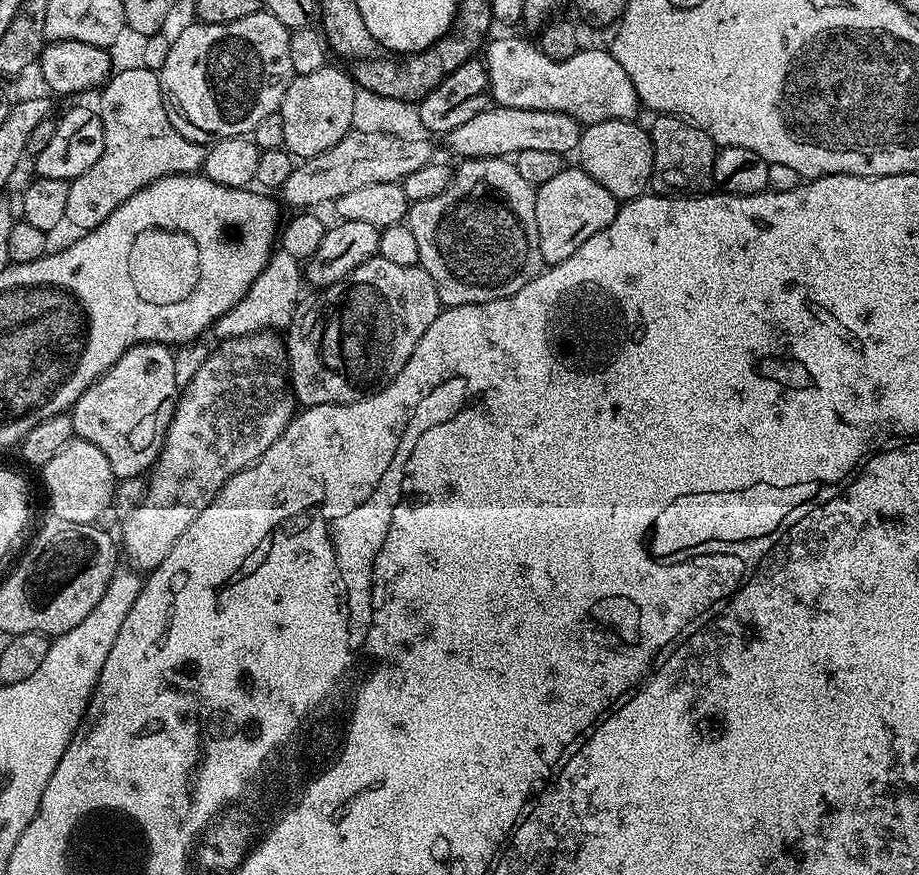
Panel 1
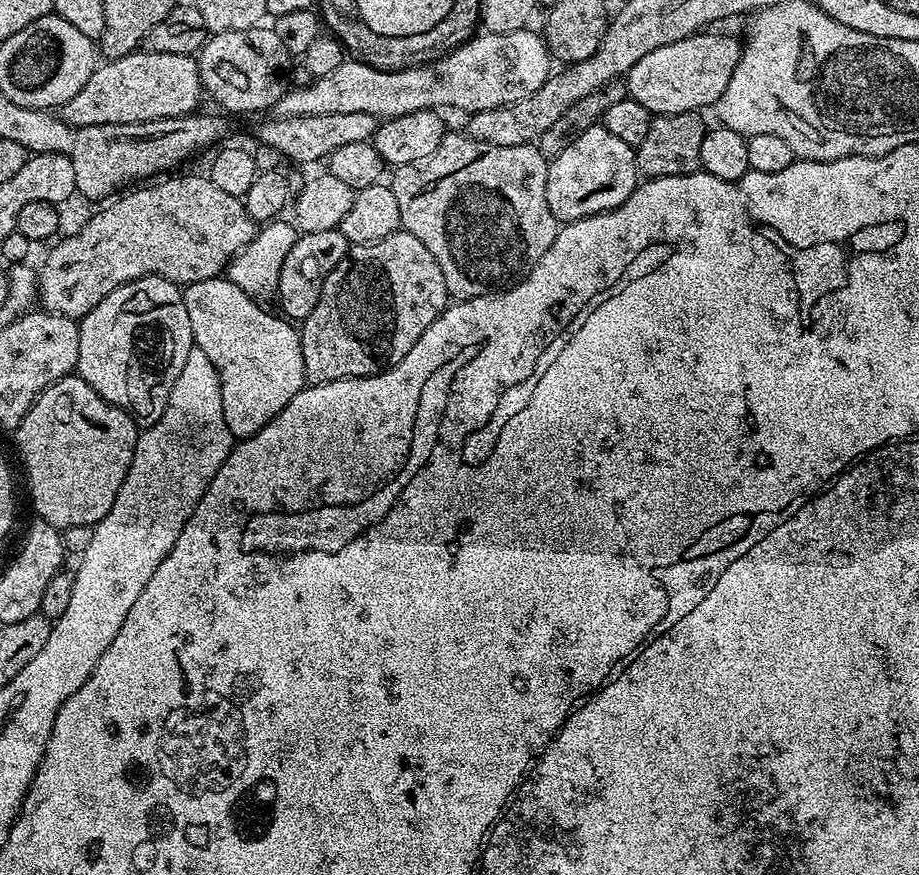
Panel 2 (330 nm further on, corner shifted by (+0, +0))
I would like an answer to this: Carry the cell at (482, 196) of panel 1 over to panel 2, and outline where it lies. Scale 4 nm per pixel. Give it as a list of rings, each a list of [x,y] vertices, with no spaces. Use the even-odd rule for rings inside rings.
[[[449,131],[434,154],[395,169],[390,179],[394,198],[398,198],[401,229],[414,234],[430,250],[442,270],[442,278],[446,278],[449,297],[457,301],[491,296],[527,276],[538,258],[550,250],[558,231],[558,222],[546,202],[549,161],[539,147],[490,146],[460,132]]]

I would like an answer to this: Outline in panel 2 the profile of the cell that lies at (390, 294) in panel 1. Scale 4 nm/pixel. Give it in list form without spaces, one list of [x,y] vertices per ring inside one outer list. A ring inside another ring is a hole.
[[[401,230],[390,234],[385,240],[351,245],[342,262],[330,270],[322,286],[318,306],[310,310],[298,328],[307,379],[312,384],[325,384],[351,376],[376,376],[385,372],[410,354],[410,346],[426,334],[428,327],[449,303],[446,278],[442,278],[438,262],[434,262],[430,250],[426,250],[414,234]]]

